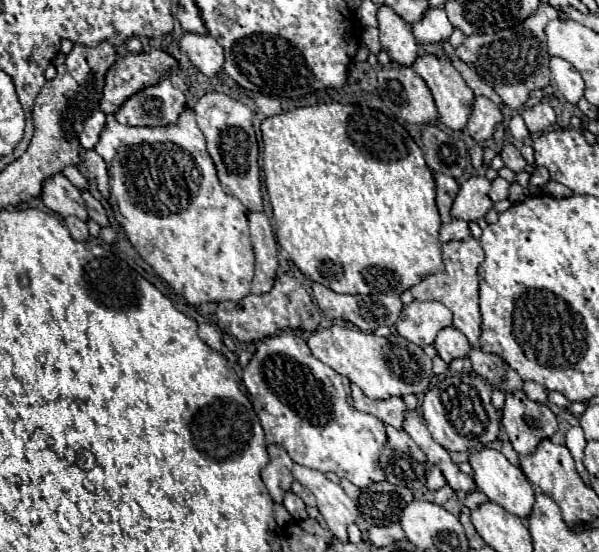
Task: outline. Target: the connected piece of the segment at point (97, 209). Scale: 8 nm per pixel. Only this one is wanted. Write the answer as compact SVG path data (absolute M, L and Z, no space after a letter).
M82 192L82 198L84 202L88 204L88 214L90 214L90 220L98 222L100 226L110 226L110 220L108 220L108 214L104 210L104 206L90 194L90 192Z

